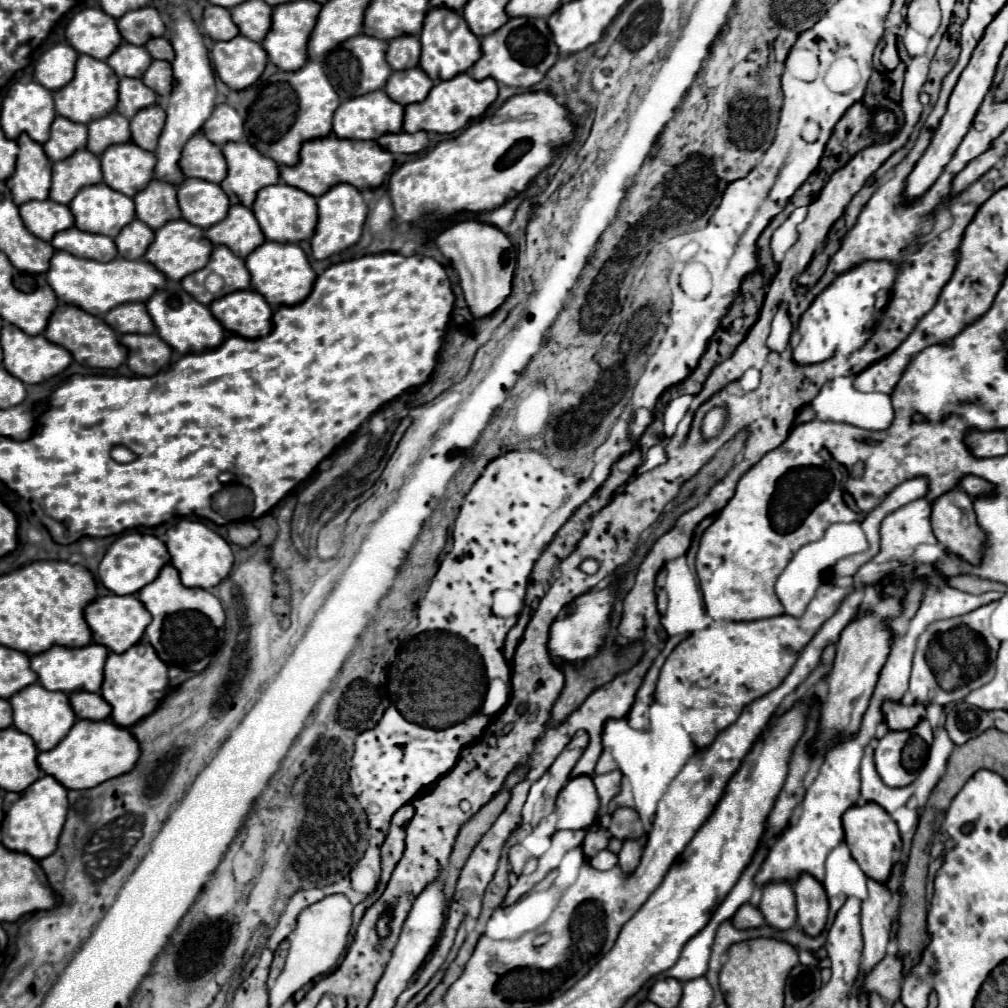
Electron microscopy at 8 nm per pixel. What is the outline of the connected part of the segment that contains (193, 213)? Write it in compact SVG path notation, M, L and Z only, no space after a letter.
M187 178L177 188L183 218L195 226L211 228L221 222L229 210L229 198L219 184Z

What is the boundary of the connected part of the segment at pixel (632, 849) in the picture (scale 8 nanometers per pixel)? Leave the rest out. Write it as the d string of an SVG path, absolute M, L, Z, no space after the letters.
M625 840L623 848L619 852L619 868L623 870L623 874L631 874L641 860L641 852L643 852L643 844L637 840Z

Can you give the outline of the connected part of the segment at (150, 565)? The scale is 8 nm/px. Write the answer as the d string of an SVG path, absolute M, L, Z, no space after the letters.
M127 532L123 536L119 536L109 550L105 552L101 564L99 564L97 575L105 588L109 588L113 594L135 594L139 592L143 586L147 586L149 582L153 582L159 574L159 570L163 568L163 564L167 564L171 560L165 544L153 536L153 534L141 534L141 532Z

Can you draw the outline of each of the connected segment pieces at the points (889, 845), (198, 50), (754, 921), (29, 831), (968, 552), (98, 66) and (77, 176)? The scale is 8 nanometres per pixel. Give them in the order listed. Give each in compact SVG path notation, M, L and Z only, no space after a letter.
M863 804L863 806L851 806L845 814L843 814L843 828L845 828L845 842L851 850L853 860L859 864L859 868L875 882L885 884L891 876L893 866L899 862L899 854L901 854L901 836L897 830L895 820L883 810L879 808L879 804Z
M169 6L169 28L177 34L177 38L169 38L173 48L175 48L175 60L173 60L173 76L175 76L175 86L169 98L169 108L167 108L167 122L159 138L159 146L155 150L157 156L157 166L155 166L155 178L163 180L167 184L181 184L183 172L179 168L179 158L181 150L187 144L191 136L195 136L205 120L211 116L215 108L215 72L211 68L207 48L203 44L201 32L195 26L195 22L179 8Z
M743 904L737 914L733 916L733 926L739 928L739 930L747 930L747 928L757 928L757 926L763 926L765 920L763 920L763 914L759 912L757 906L753 904Z
M41 776L23 792L5 794L5 826L3 826L3 844L11 850L21 850L31 854L35 860L41 860L57 848L57 838L65 824L67 814L67 788L59 784L53 776Z
M953 488L947 494L943 494L941 498L937 498L933 504L933 512L931 512L931 524L933 524L935 538L939 540L941 546L945 546L945 550L949 554L959 556L961 560L965 560L969 564L981 562L987 536L981 530L981 526L977 524L973 500L971 500L971 496L967 496L967 492L963 492L961 488Z
M81 54L77 60L77 70L75 70L75 78L63 86L61 90L57 90L53 94L55 98L55 110L57 114L73 120L73 122L81 122L81 124L89 124L91 120L109 116L117 104L119 98L119 78L115 76L115 72L109 68L107 62L95 60L91 56Z
M79 150L67 160L53 164L53 184L49 198L59 204L69 204L83 186L99 184L103 180L99 156Z

